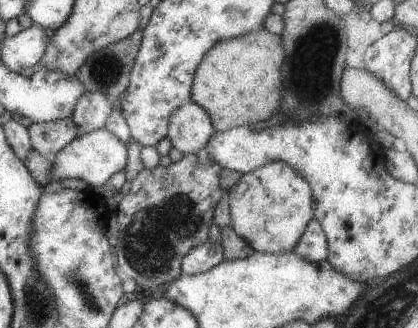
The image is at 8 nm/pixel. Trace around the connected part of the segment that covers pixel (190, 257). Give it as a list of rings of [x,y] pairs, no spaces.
[[[207,239],[203,244],[199,244],[197,248],[191,248],[181,258],[181,273],[193,276],[193,274],[199,274],[199,272],[205,272],[205,270],[217,266],[221,260],[223,260],[222,246]]]

